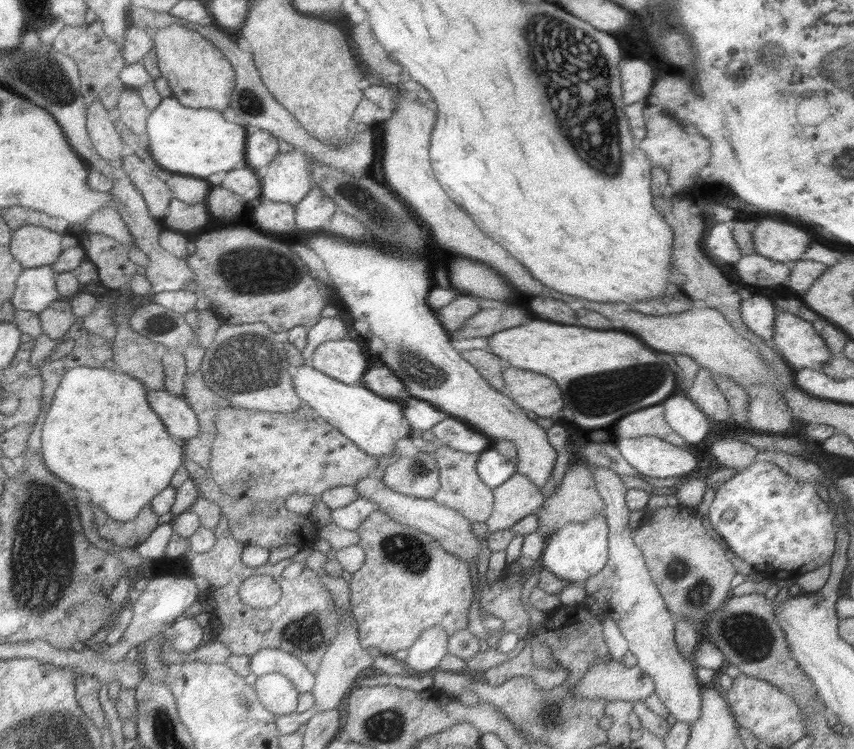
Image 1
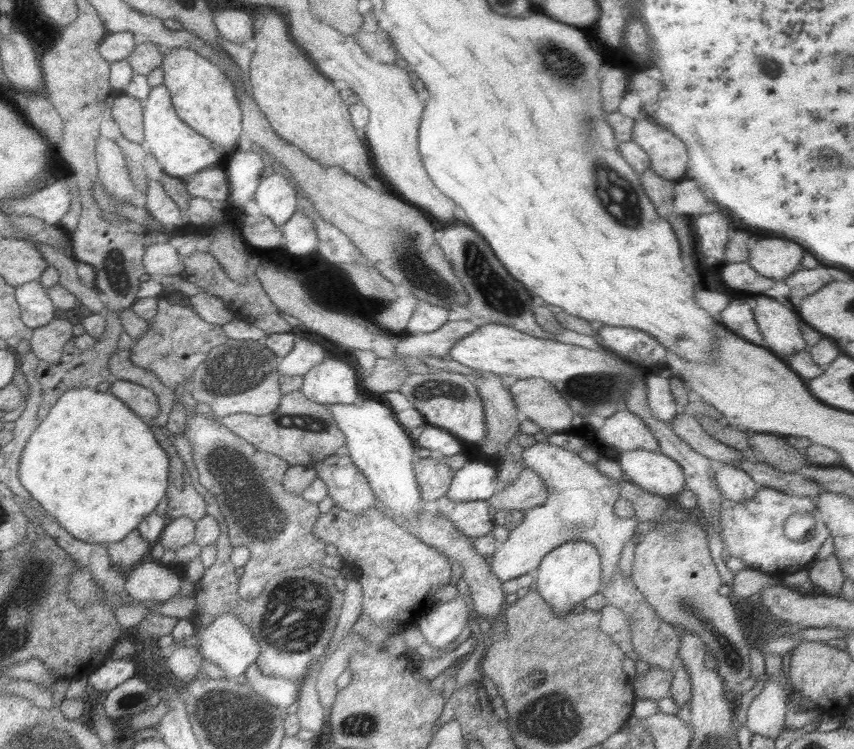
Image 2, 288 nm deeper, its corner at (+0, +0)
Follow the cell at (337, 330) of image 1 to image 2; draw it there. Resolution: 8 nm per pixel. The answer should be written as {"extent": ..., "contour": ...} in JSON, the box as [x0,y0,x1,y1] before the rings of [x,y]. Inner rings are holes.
{"extent":[277,338,327,376],"contour":[[[295,338],[295,346],[291,348],[291,352],[281,358],[279,366],[277,366],[277,374],[279,376],[305,376],[311,368],[315,368],[317,364],[321,364],[327,356],[323,356],[323,348],[303,340],[303,338]]]}

